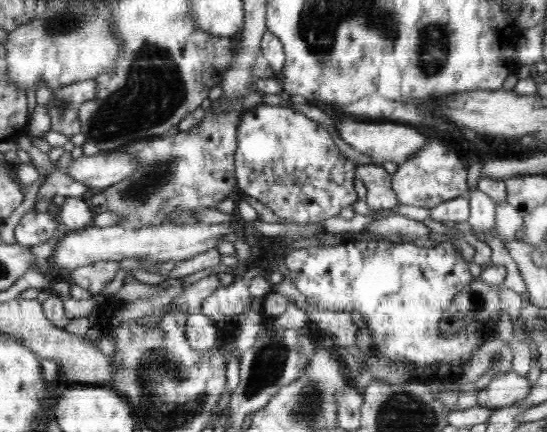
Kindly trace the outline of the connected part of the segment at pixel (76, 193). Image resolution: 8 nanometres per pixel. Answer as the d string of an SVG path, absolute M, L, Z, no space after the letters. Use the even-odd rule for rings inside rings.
M56 170L43 178L36 194L36 202L39 200L53 201L55 196L82 197L87 189L88 186L83 182L75 181L61 170Z

